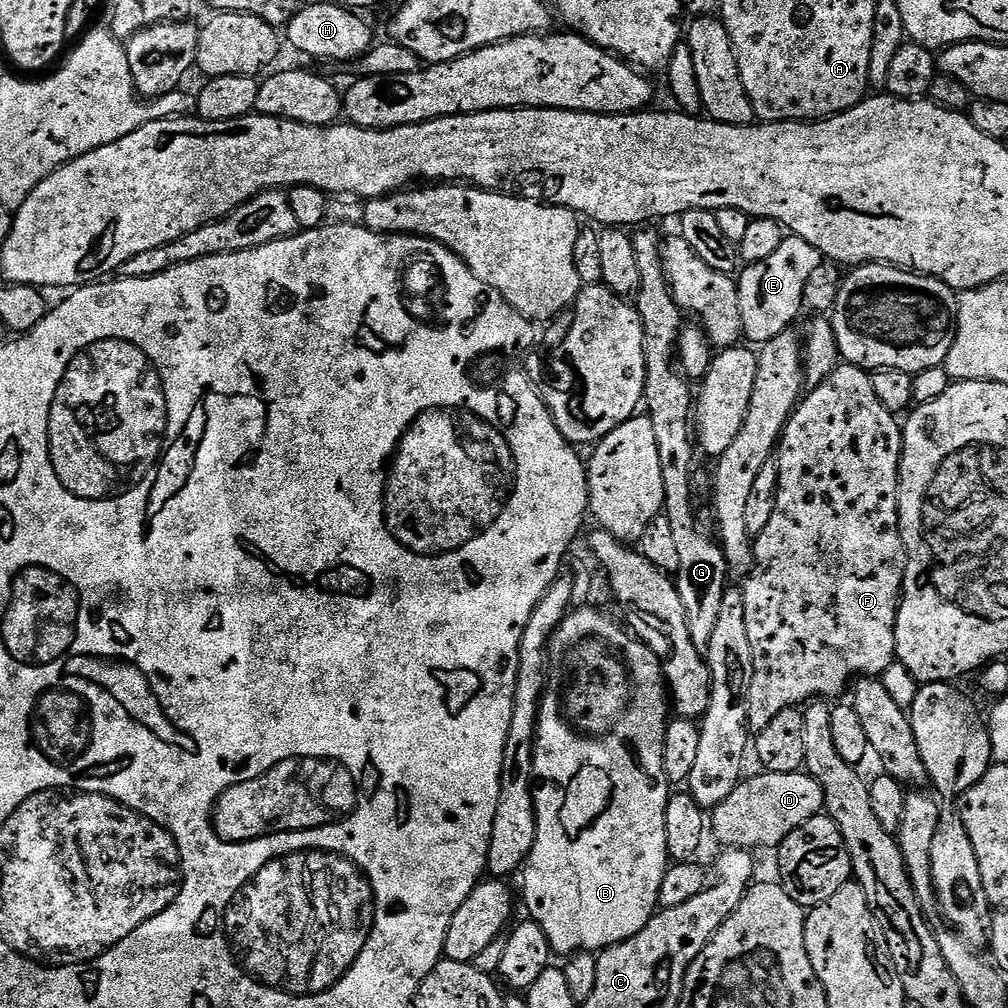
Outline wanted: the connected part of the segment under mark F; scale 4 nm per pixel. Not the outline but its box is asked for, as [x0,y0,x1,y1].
[742,364,908,733]

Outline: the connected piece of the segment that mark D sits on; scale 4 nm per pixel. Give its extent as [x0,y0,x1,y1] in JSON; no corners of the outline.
[710,772,825,849]

